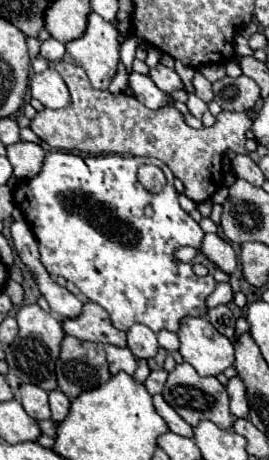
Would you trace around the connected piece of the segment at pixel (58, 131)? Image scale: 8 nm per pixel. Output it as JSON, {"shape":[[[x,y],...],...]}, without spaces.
{"shape":[[[59,60],[53,68],[65,80],[71,92],[71,104],[61,110],[43,108],[31,120],[31,130],[49,146],[75,154],[131,154],[159,158],[173,174],[185,184],[185,196],[195,204],[209,200],[223,184],[221,160],[227,150],[245,150],[245,132],[251,128],[253,118],[249,112],[223,110],[219,120],[211,128],[193,130],[187,126],[183,114],[169,100],[159,110],[149,110],[135,96],[127,92],[111,94],[109,90],[97,90],[91,86],[85,70],[71,60]]]}

